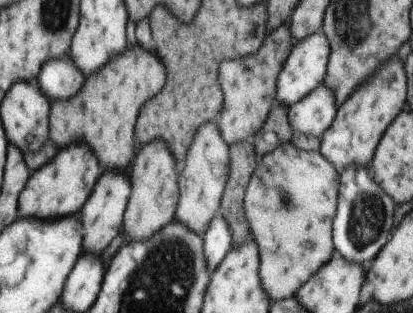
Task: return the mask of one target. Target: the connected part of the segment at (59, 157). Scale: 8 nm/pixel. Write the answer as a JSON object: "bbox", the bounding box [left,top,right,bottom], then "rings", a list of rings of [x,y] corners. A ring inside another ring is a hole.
{"bbox":[18,145,100,219],"rings":[[[70,145],[70,149],[58,151],[50,165],[38,168],[18,200],[18,215],[20,217],[36,217],[36,219],[60,219],[79,213],[85,201],[89,199],[90,189],[100,177],[100,167],[86,145]]]}

